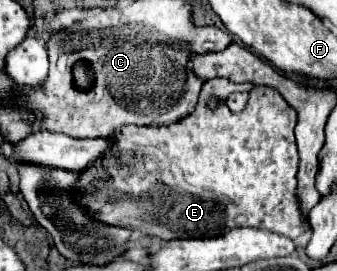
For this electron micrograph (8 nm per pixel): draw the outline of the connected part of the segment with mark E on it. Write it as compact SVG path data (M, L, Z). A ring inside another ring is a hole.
M212 78L208 82L204 82L202 92L200 92L200 100L196 110L174 122L168 126L120 126L110 134L110 152L104 154L102 158L98 158L94 164L86 166L84 170L80 170L82 174L78 174L78 180L70 186L72 194L78 198L78 202L88 210L86 216L88 218L96 218L96 222L102 222L106 226L120 226L120 228L128 228L132 232L140 232L144 236L158 236L162 240L174 240L174 238L212 238L218 234L224 234L232 228L238 226L252 226L252 228L262 228L262 230L270 230L276 234L284 234L290 238L298 238L300 234L304 234L306 230L310 230L308 222L302 224L302 216L298 212L298 204L294 198L294 188L296 188L296 168L298 168L298 152L296 152L296 142L294 142L294 126L296 126L296 112L284 102L284 98L272 90L272 88L254 88L252 84L234 84L230 80L222 80L222 78ZM232 92L248 92L248 104L242 112L230 112L230 108L226 106L226 98ZM210 96L218 96L220 98L220 106L216 110L210 110L206 106L206 100Z

